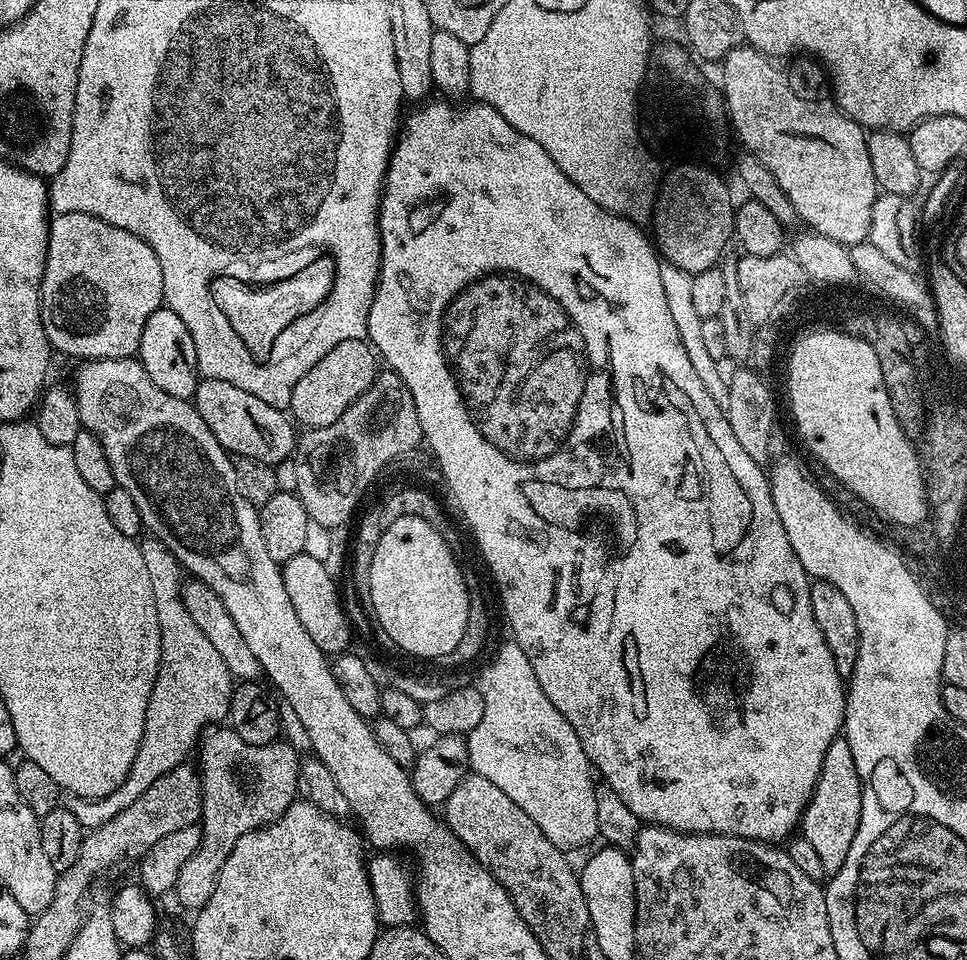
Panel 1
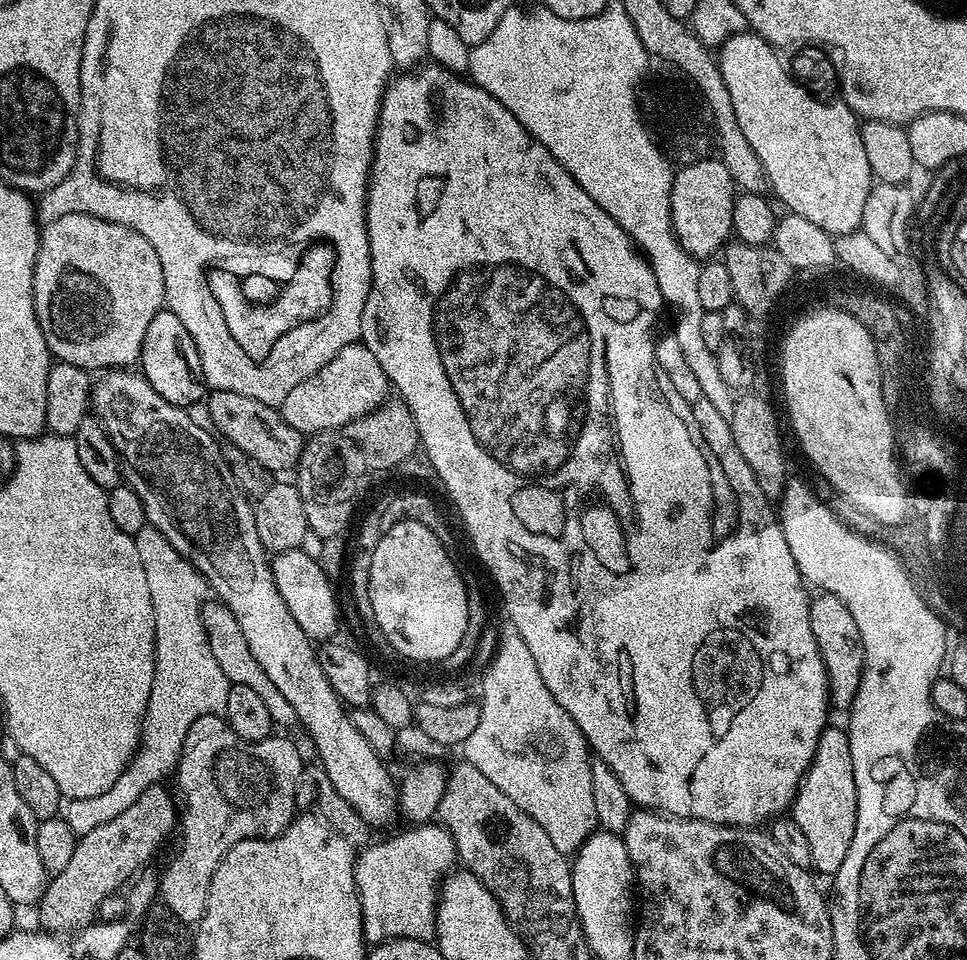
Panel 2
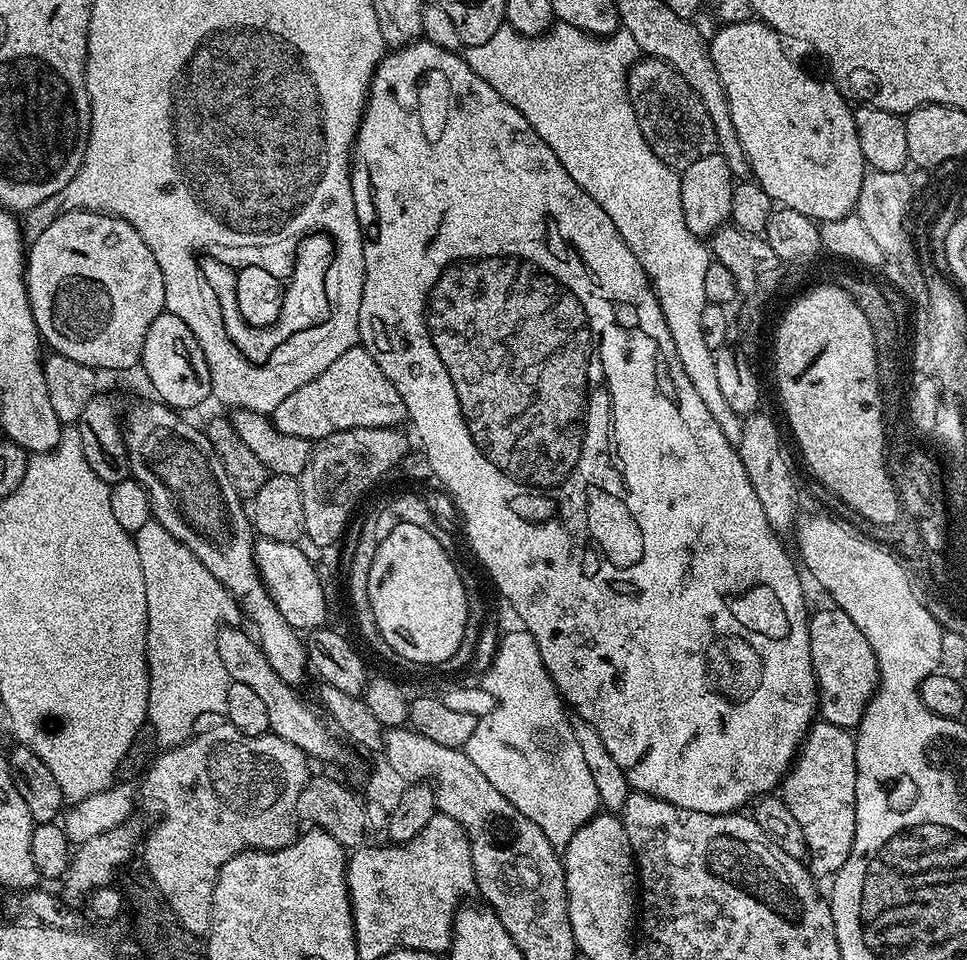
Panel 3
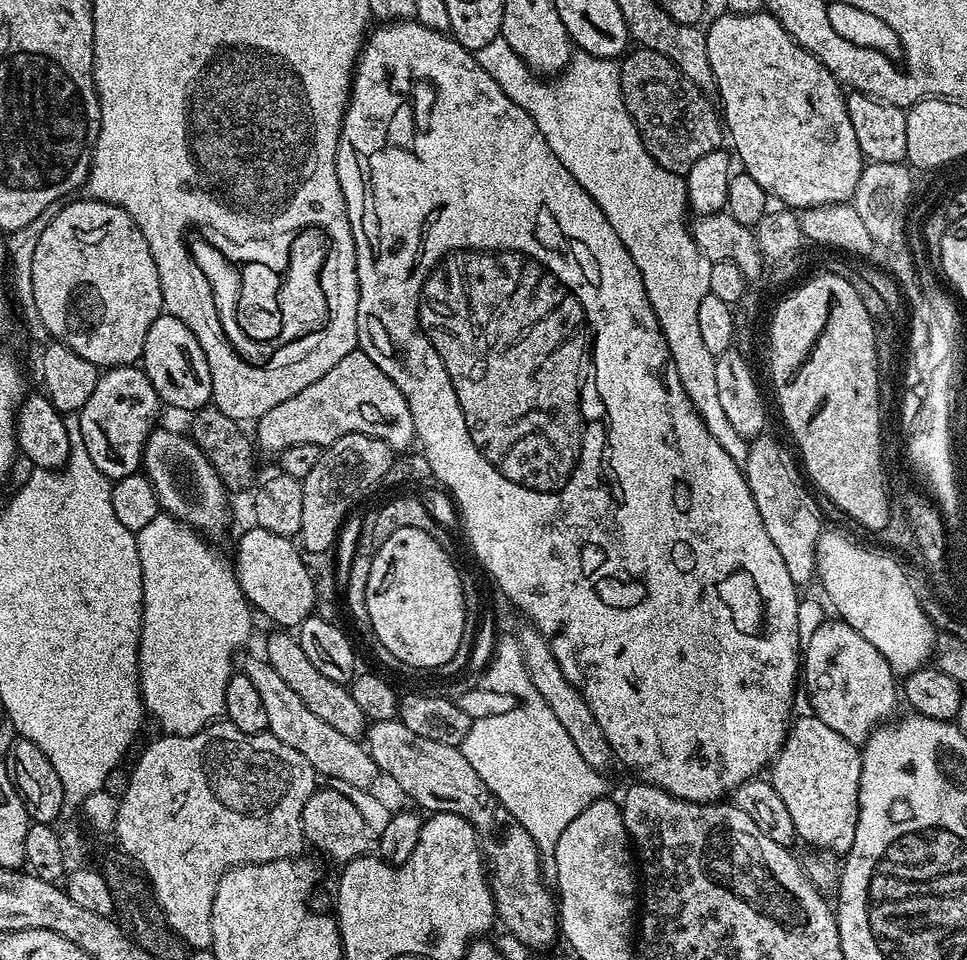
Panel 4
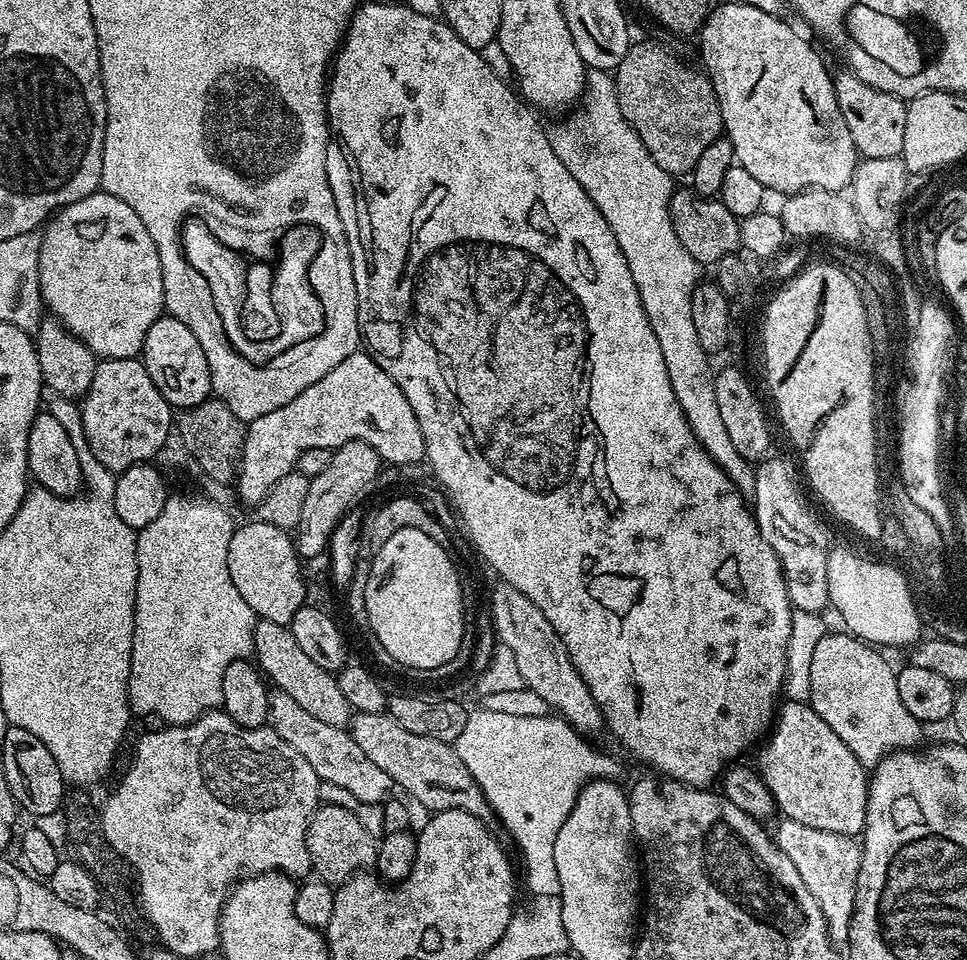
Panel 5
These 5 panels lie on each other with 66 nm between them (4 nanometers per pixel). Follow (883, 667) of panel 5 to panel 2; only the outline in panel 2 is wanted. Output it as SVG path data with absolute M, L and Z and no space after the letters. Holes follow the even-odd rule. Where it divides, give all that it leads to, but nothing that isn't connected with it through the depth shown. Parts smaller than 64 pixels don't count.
M821 591L811 597L808 609L810 610L810 630L814 630L814 644L820 651L820 660L826 666L828 675L828 698L833 709L847 710L858 694L858 686L862 682L864 673L864 647L862 634L858 634L858 626L854 617L842 598L834 594Z

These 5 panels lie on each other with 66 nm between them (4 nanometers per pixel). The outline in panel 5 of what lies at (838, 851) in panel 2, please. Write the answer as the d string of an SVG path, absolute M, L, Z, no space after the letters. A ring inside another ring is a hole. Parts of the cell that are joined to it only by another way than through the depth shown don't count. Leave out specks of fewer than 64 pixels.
M792 700L782 704L758 765L775 807L784 811L787 819L802 822L802 826L859 837L866 822L870 779L866 765L854 758L846 742L818 718L811 704Z

